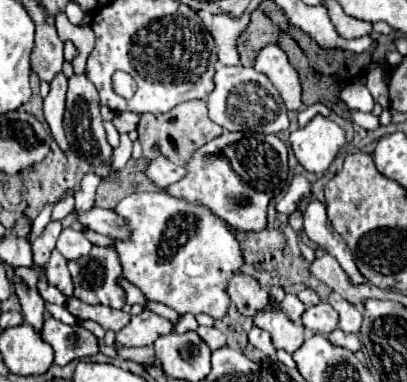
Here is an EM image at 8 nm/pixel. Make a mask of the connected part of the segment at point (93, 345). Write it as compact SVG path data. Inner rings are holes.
M46 315L40 335L54 349L56 365L68 365L72 359L82 359L98 353L98 339L90 331L80 325L64 325L52 315Z

